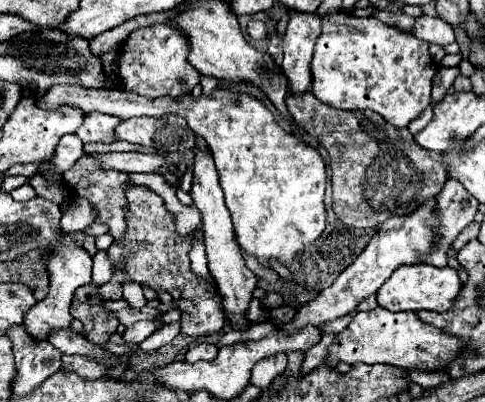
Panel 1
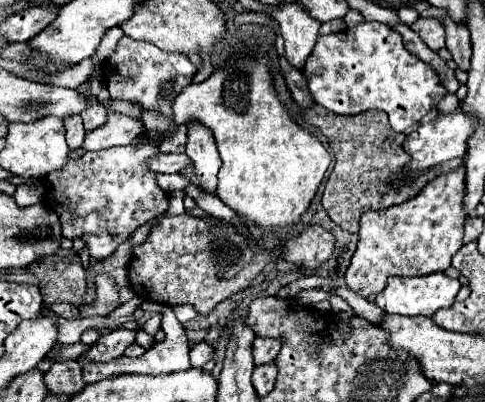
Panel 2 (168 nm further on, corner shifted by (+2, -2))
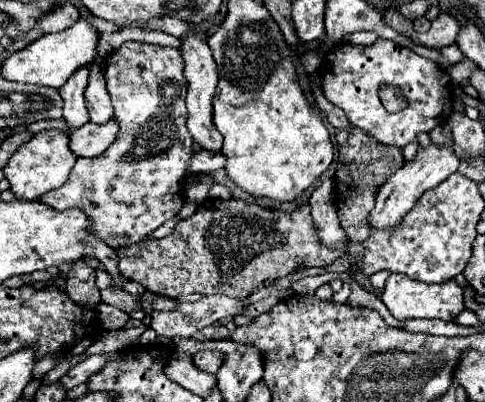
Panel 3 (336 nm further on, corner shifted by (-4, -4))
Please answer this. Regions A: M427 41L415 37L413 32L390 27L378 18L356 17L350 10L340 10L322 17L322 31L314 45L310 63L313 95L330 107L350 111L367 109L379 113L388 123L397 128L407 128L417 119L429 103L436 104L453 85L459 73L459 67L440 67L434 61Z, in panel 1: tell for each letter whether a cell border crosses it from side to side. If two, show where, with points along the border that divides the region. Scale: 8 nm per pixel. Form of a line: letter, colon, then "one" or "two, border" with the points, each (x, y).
A: two, border (438, 65), (431, 79), (431, 102)

